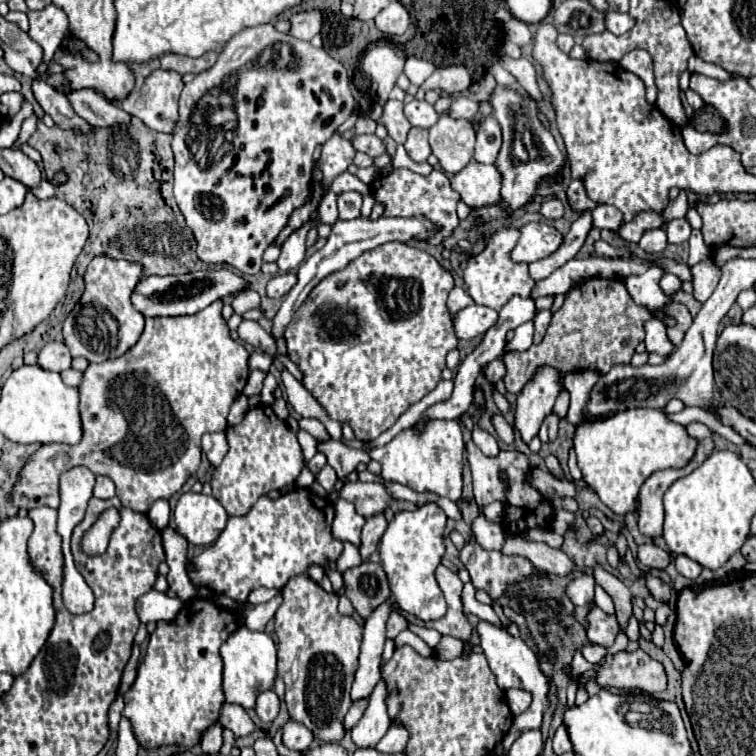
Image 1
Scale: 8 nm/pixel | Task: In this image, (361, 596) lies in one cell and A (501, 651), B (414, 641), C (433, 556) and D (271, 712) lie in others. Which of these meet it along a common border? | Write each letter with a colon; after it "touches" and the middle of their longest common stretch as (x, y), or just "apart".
A: apart
B: apart
C: touches (387, 578)
D: apart

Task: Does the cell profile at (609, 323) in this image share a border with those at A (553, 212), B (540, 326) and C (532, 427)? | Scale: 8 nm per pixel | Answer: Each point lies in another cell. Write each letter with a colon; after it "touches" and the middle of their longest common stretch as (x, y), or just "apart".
A: apart
B: touches (545, 331)
C: touches (534, 372)

